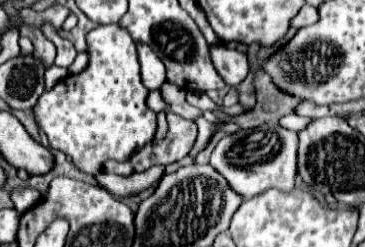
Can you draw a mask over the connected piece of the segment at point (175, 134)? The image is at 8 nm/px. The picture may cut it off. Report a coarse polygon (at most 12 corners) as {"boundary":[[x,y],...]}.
{"boundary":[[167,110],[169,134],[149,142],[131,160],[109,160],[103,170],[129,176],[153,164],[185,158],[197,124]]}

